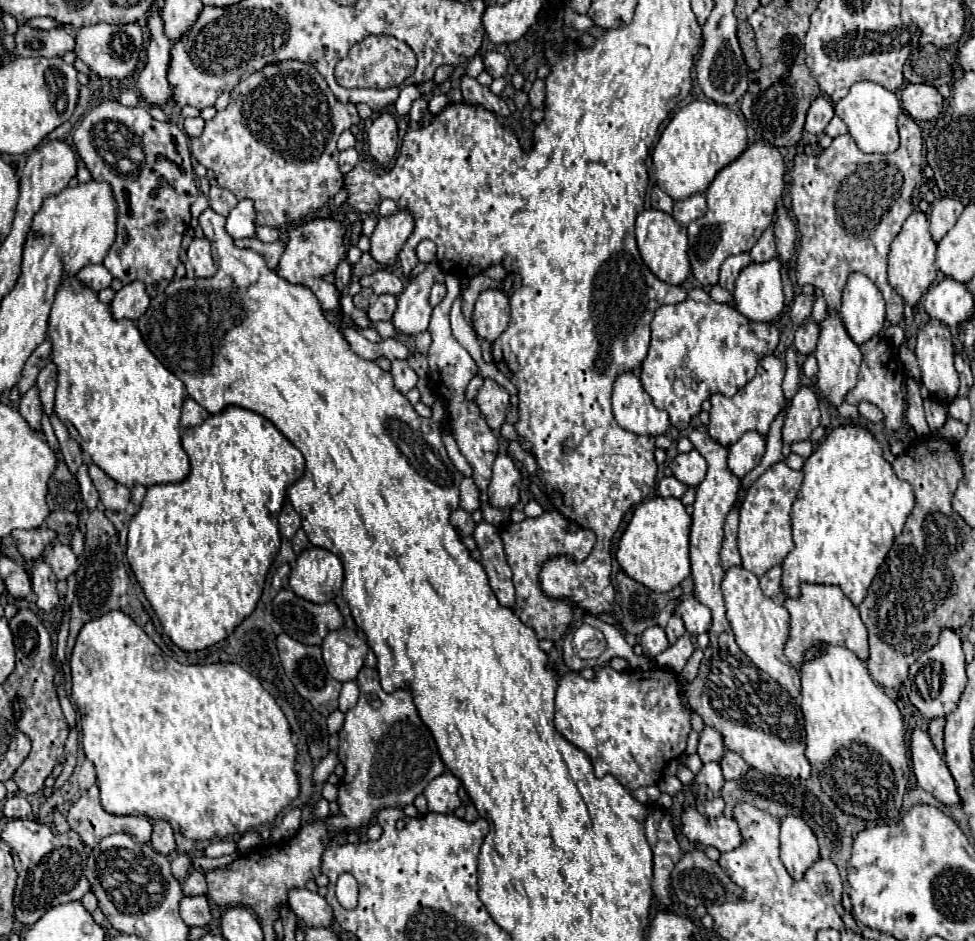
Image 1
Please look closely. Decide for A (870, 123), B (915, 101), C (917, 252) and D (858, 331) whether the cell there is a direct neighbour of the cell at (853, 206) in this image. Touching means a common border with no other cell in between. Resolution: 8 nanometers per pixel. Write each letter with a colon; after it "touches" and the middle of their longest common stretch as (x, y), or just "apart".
A: touches (879, 153)
B: touches (909, 115)
C: touches (887, 260)
D: touches (874, 285)

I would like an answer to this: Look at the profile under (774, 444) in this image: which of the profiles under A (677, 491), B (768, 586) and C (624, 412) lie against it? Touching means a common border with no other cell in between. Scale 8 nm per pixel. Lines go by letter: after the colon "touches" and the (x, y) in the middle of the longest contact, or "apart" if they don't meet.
A: apart
B: apart
C: apart

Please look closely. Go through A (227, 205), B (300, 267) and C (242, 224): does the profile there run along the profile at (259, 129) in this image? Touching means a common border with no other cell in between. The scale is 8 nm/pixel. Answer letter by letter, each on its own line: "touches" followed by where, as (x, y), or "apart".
A: touches (229, 190)
B: touches (303, 219)
C: touches (253, 209)

